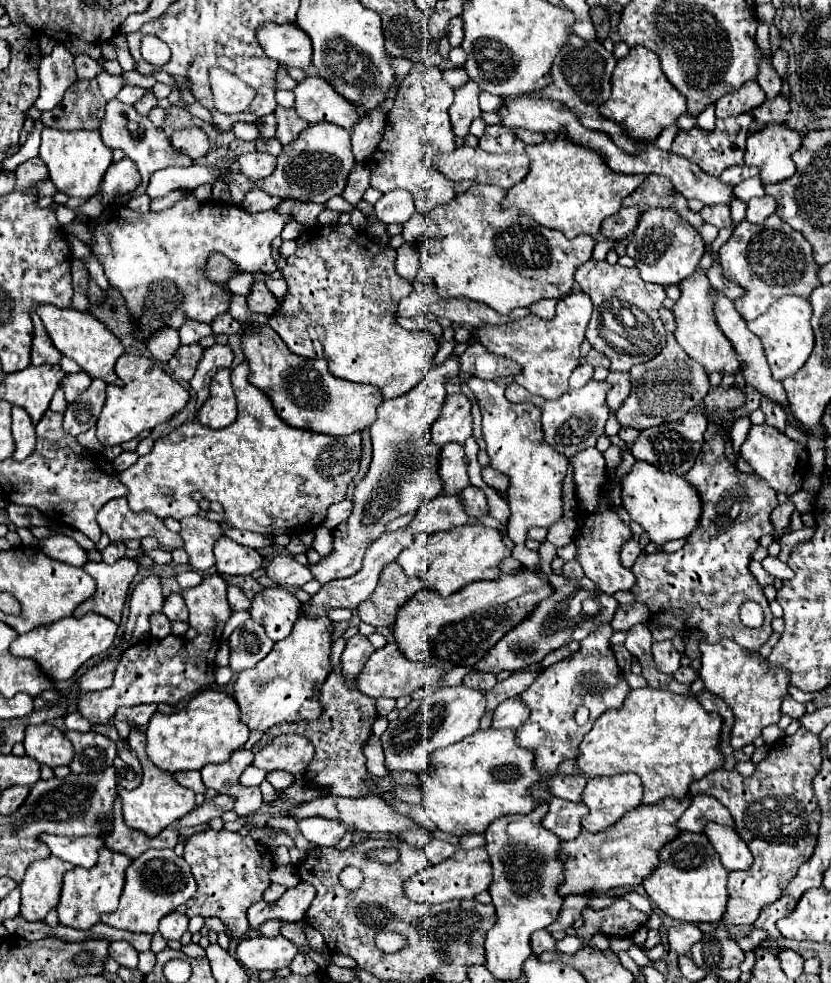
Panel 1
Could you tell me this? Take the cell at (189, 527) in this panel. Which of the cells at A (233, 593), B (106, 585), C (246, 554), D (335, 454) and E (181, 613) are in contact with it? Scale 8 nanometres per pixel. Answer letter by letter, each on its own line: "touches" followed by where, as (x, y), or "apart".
A: apart
B: apart
C: touches (213, 550)
D: touches (191, 515)
E: apart

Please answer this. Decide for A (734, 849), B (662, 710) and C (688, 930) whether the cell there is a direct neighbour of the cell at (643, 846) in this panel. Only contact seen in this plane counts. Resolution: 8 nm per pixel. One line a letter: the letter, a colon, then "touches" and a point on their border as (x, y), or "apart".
A: apart
B: touches (665, 798)
C: apart

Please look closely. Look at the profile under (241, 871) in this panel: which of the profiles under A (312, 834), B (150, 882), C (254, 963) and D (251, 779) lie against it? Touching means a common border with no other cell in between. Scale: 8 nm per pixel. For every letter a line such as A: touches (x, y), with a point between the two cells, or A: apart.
A: apart
B: touches (194, 880)
C: touches (241, 938)
D: apart

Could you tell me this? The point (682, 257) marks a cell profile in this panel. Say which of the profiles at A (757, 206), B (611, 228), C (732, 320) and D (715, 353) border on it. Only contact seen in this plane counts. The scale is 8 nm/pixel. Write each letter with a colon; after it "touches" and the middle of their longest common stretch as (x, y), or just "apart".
A: apart
B: touches (636, 225)
C: apart
D: touches (686, 277)

